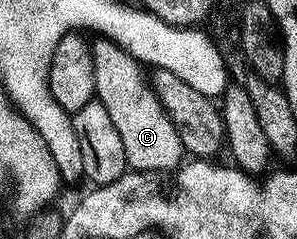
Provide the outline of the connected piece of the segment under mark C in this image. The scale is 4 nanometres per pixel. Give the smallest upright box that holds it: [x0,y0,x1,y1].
[94,39,184,170]

